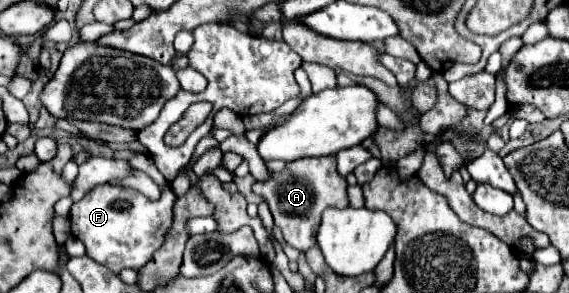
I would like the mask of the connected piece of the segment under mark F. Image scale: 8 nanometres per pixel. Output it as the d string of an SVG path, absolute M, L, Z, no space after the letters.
M99 184L89 190L81 202L71 206L71 232L85 244L87 256L107 266L111 272L119 274L123 268L139 270L163 244L165 234L169 232L173 222L173 202L175 194L169 186L161 192L161 198L157 202L151 202L143 194L137 194L129 188Z

